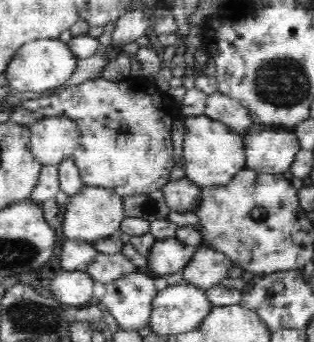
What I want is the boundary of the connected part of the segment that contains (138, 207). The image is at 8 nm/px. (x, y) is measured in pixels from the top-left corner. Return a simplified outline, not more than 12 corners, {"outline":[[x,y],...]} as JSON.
{"outline":[[163,189],[123,198],[125,216],[150,223],[171,214]]}

